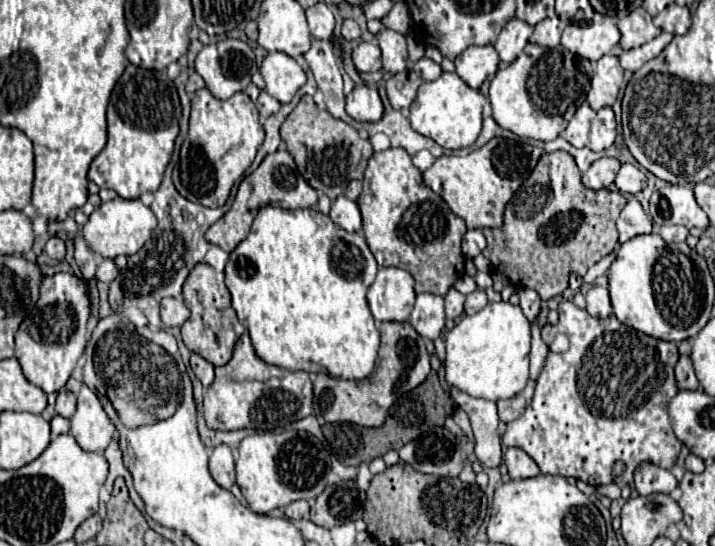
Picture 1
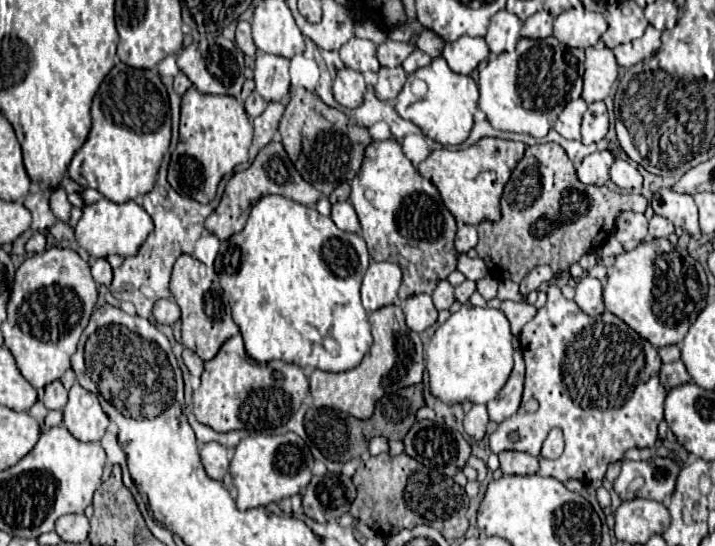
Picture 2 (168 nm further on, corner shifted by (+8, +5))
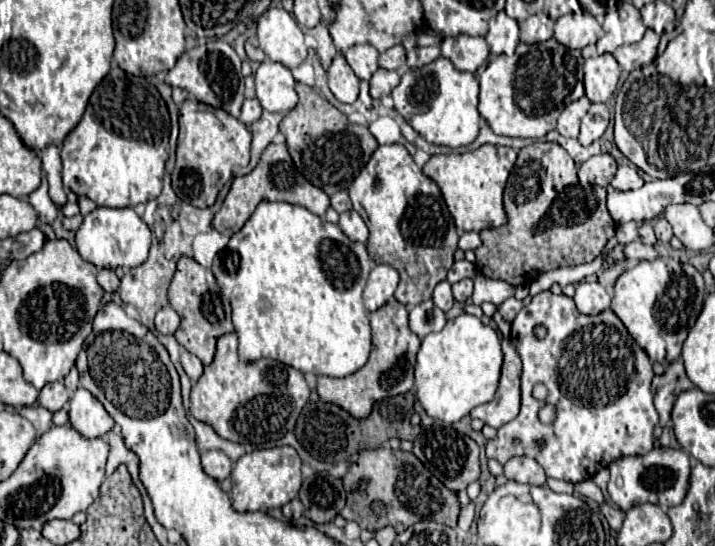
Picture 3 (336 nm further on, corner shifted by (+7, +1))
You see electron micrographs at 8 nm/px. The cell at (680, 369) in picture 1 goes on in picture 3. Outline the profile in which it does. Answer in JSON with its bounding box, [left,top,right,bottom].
[652,358,694,426]

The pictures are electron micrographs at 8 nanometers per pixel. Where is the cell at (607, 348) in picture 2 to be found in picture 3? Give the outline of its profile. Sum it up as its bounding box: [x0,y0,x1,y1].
[488,290,658,484]

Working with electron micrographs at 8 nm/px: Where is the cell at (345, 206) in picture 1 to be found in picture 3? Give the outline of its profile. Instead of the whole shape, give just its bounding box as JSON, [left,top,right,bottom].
[338,210,368,242]

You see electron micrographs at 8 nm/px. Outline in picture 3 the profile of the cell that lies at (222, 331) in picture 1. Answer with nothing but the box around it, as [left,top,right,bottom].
[168,256,234,366]

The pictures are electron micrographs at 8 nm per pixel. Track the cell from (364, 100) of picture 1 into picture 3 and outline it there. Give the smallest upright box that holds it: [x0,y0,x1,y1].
[328,54,360,104]

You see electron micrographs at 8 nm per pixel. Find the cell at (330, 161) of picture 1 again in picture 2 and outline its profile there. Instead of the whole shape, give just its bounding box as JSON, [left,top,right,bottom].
[279,86,373,196]

